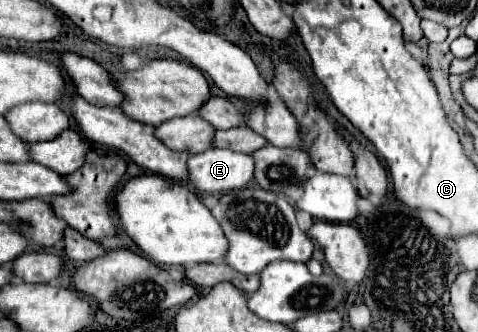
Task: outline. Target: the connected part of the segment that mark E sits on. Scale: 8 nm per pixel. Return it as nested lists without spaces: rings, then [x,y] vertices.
[[[213,147],[189,157],[189,181],[195,189],[205,193],[243,189],[253,179],[253,173],[253,157],[231,149]]]

